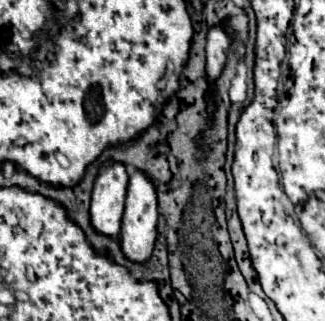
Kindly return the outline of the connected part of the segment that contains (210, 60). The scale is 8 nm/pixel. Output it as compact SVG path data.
M215 26L207 34L207 76L209 80L217 80L223 66L225 66L225 52L231 44L229 34L221 28Z

